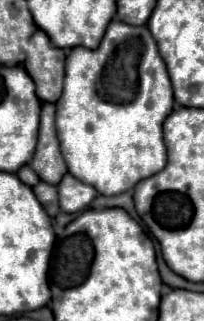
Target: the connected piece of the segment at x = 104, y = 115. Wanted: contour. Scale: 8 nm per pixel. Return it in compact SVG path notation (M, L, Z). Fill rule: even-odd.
M118 19L110 21L98 49L74 47L66 57L64 93L56 103L56 129L58 129L64 161L68 163L68 173L76 175L76 179L80 179L82 183L92 183L92 187L96 187L100 195L118 195L132 189L140 179L146 179L156 171L162 171L166 163L162 123L170 115L172 105L174 105L174 97L172 97L170 77L148 27L146 25L132 27L120 23ZM128 81L130 81L130 93L134 95L130 97L112 95L112 93L128 93L126 87Z

